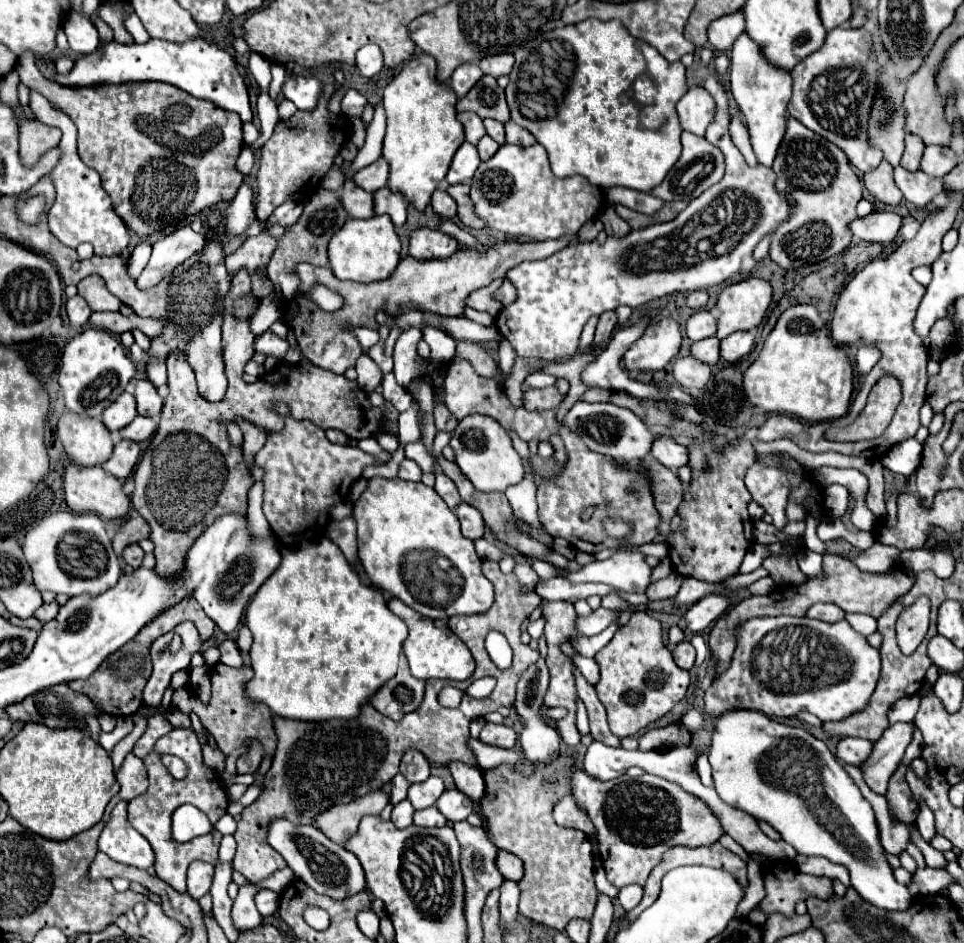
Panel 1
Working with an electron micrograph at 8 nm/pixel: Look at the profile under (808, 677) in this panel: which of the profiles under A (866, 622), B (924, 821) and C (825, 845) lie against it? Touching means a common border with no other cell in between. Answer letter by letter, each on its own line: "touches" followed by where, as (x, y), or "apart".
A: touches (854, 629)
B: apart
C: touches (745, 708)

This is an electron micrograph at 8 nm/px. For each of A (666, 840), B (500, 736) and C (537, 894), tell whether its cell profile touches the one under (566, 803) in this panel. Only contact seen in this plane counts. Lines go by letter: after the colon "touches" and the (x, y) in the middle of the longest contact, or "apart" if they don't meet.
A: touches (585, 813)
B: apart
C: touches (562, 825)

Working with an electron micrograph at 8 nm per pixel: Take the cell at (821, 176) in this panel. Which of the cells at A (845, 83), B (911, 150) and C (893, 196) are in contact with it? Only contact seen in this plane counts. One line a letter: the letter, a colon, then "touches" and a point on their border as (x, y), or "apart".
A: touches (827, 140)
B: apart
C: touches (861, 181)

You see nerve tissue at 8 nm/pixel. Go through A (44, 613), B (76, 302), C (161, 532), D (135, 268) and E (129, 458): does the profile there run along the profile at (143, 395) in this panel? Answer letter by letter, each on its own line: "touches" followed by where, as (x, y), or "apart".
A: apart
B: apart
C: touches (162, 406)
D: apart
E: apart

